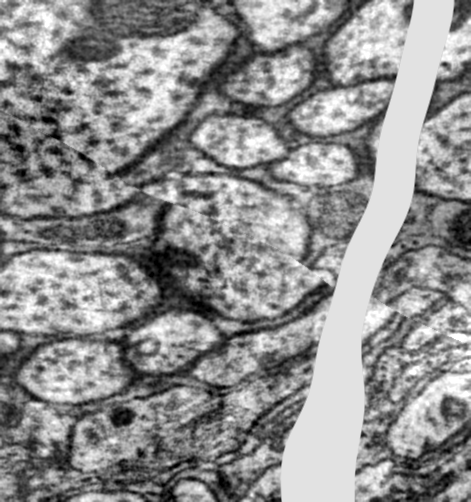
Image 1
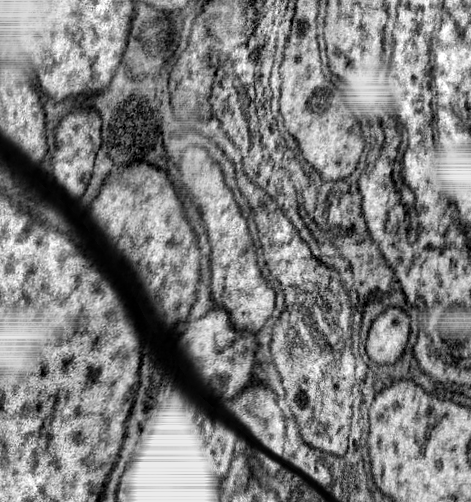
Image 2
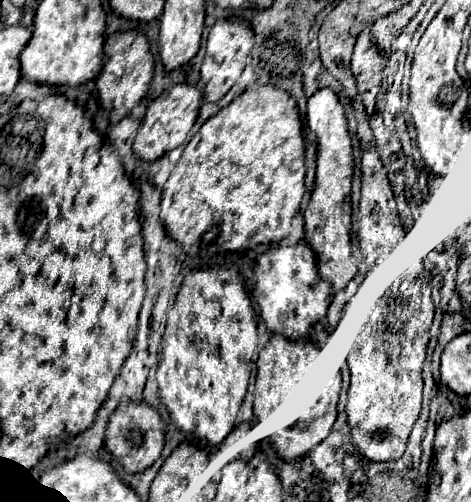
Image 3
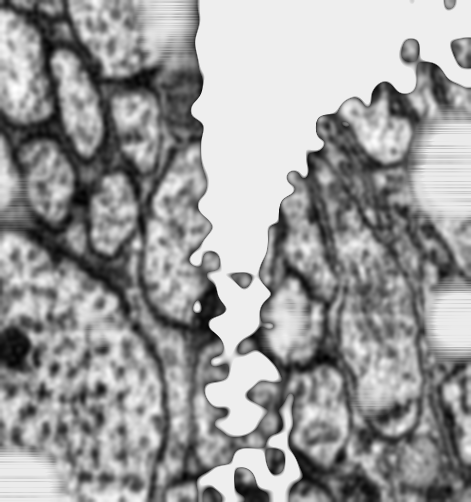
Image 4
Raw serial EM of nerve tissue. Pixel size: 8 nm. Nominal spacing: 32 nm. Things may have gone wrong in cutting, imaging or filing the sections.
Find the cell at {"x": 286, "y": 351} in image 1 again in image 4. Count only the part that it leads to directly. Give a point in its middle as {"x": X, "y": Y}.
{"x": 305, "y": 251}

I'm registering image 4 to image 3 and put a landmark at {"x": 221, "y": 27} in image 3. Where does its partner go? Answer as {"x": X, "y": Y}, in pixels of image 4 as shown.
{"x": 121, "y": 102}

